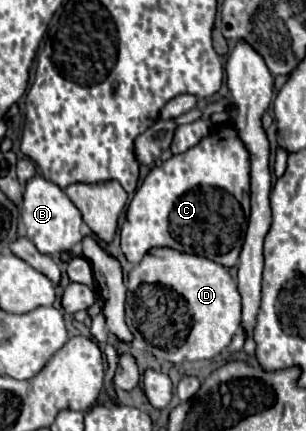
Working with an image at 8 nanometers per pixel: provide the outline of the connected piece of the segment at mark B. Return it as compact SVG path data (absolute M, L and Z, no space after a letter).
M37 175L27 183L20 206L20 218L27 237L35 243L39 253L51 255L59 251L69 251L73 245L81 243L83 239L83 233L81 233L83 219L79 209L71 203L71 199L65 195L61 187L57 187L43 175Z

